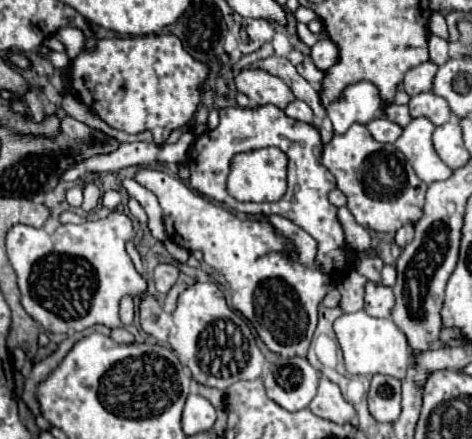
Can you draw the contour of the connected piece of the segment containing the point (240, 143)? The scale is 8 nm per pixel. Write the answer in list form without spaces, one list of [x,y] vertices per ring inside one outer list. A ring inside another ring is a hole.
[[[256,106],[256,108],[222,108],[220,110],[220,126],[196,140],[194,154],[188,160],[190,170],[190,186],[200,194],[214,198],[230,210],[246,212],[252,216],[272,216],[280,214],[308,234],[318,240],[318,254],[316,266],[332,276],[342,278],[350,266],[350,254],[346,252],[344,232],[336,218],[336,208],[328,202],[328,192],[336,188],[336,178],[320,164],[322,158],[322,140],[318,138],[318,130],[312,124],[290,120],[280,108],[276,106]],[[276,146],[286,152],[288,156],[288,190],[282,200],[270,204],[252,204],[252,202],[238,202],[226,190],[226,176],[230,172],[230,160],[236,152],[248,152],[256,148]]]

